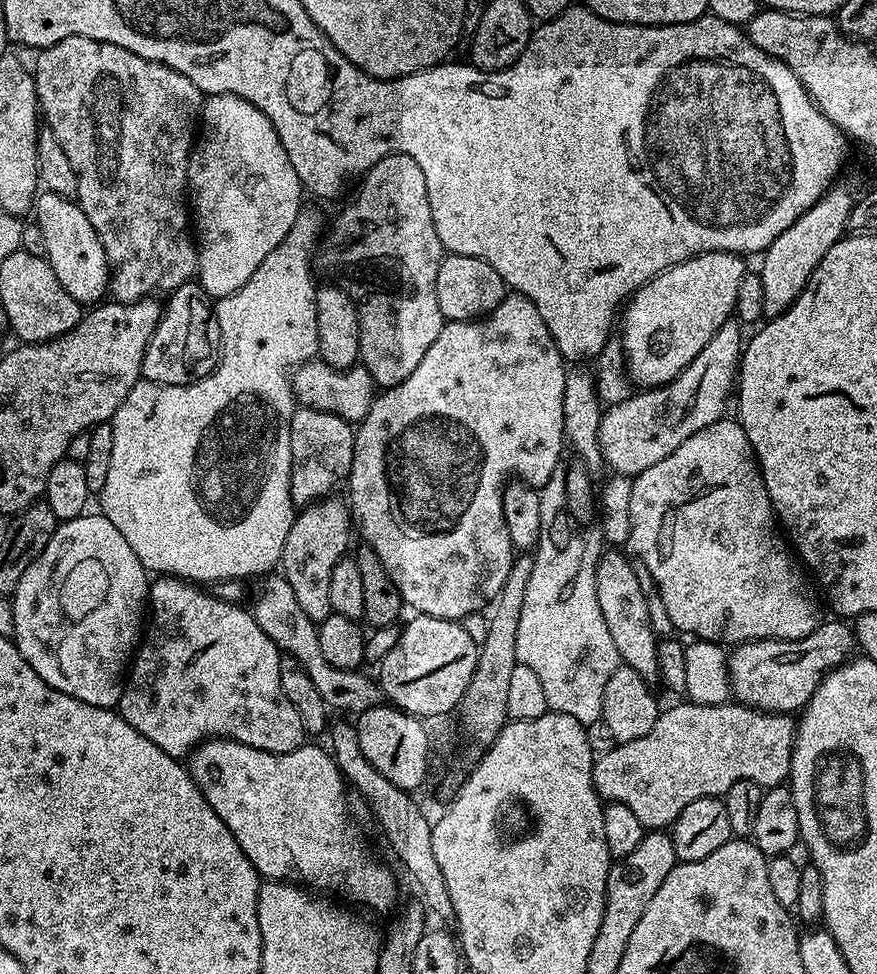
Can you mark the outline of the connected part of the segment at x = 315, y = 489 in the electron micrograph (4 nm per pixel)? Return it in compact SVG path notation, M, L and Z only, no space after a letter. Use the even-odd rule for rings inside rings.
M297 407L292 413L290 422L290 454L292 469L290 470L290 494L293 505L303 506L313 504L315 500L325 499L337 491L336 487L343 485L348 479L348 471L354 458L354 428L349 421L322 410Z

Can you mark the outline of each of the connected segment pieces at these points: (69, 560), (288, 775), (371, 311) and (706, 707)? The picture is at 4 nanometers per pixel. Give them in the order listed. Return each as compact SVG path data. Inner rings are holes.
M85 514L73 520L57 523L56 533L52 535L50 542L46 542L46 550L42 550L42 554L38 554L38 558L34 562L30 562L30 566L26 566L26 574L22 574L16 591L10 597L14 618L13 637L16 649L22 654L22 658L26 658L26 662L30 662L30 666L34 666L38 678L42 678L50 686L54 686L54 690L62 690L62 694L70 694L70 698L90 702L90 706L115 709L120 703L120 695L124 692L126 669L133 659L146 628L150 576L142 566L138 554L134 554L134 550L130 550L130 542L126 542L126 538L122 538L118 526L114 526L114 522L110 522L102 514L95 515Z
M213 738L204 741L203 744L192 749L186 760L186 767L188 773L192 775L192 780L198 786L198 790L202 790L206 802L210 802L214 814L218 814L218 818L222 818L222 822L226 822L226 826L234 834L238 846L242 846L242 854L246 854L246 858L250 858L250 862L256 867L256 872L265 881L295 882L297 885L307 886L309 889L315 890L320 894L345 892L356 904L365 904L366 907L373 908L376 912L389 911L388 913L391 913L397 907L396 876L368 849L368 844L364 841L363 834L356 829L356 824L352 821L351 814L348 813L348 796L344 793L346 781L340 772L340 768L332 761L331 755L325 749L323 752L322 749L315 748L311 743L305 742L299 748L289 752L267 752L266 750L258 750L254 746L246 746L237 740Z
M392 152L382 158L373 168L363 173L359 181L360 193L356 196L353 204L348 204L340 212L340 217L332 224L332 233L328 237L323 237L324 245L320 248L320 264L324 267L324 272L329 276L331 283L340 288L343 292L348 293L350 299L359 302L360 309L360 358L359 363L372 375L372 380L381 389L393 388L398 386L398 382L406 382L410 374L414 374L414 369L418 367L418 362L426 355L426 350L430 350L430 345L434 343L434 338L444 328L446 323L442 310L438 306L438 266L446 255L438 230L434 230L434 214L432 213L432 203L426 194L426 174L418 167L418 162L410 158L410 154L401 152Z
M683 702L684 704L676 704L673 708L665 707L660 713L660 717L654 722L646 735L642 738L634 738L625 744L617 743L616 748L612 748L609 752L604 752L595 757L592 761L592 777L594 778L594 786L596 793L601 801L621 804L622 806L630 806L630 810L634 810L638 822L642 822L642 826L646 830L664 830L667 829L678 818L678 814L682 814L682 810L686 810L686 806L690 806L690 802L698 802L698 798L706 798L707 796L723 797L725 792L730 790L730 786L734 786L734 782L739 780L749 780L760 785L761 788L767 790L783 785L788 780L788 771L790 770L790 762L792 761L792 751L794 750L794 742L796 741L797 721L791 715L783 712L763 712L760 708L753 708L747 704L739 702L729 702L727 704L693 704L691 702Z

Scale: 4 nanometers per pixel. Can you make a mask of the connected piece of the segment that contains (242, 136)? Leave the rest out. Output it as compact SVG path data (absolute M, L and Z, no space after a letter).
M230 94L209 96L203 101L202 131L188 157L188 191L198 237L196 276L210 298L229 296L246 286L250 274L262 266L262 258L290 234L290 226L294 226L294 218L298 218L302 207L300 179L294 166L290 166L290 158L270 118L258 106Z

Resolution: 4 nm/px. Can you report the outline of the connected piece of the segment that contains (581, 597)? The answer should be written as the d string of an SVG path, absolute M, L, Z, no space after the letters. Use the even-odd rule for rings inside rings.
M558 470L538 488L542 526L532 556L533 570L526 585L514 650L516 662L530 666L542 682L551 711L570 714L570 718L578 718L580 724L592 726L595 720L597 723L602 717L602 694L606 694L606 682L610 682L610 674L614 674L621 663L618 650L610 638L610 629L602 618L596 593L596 565L602 555L601 529L592 526L585 530L573 523L567 508L566 476L564 470Z

